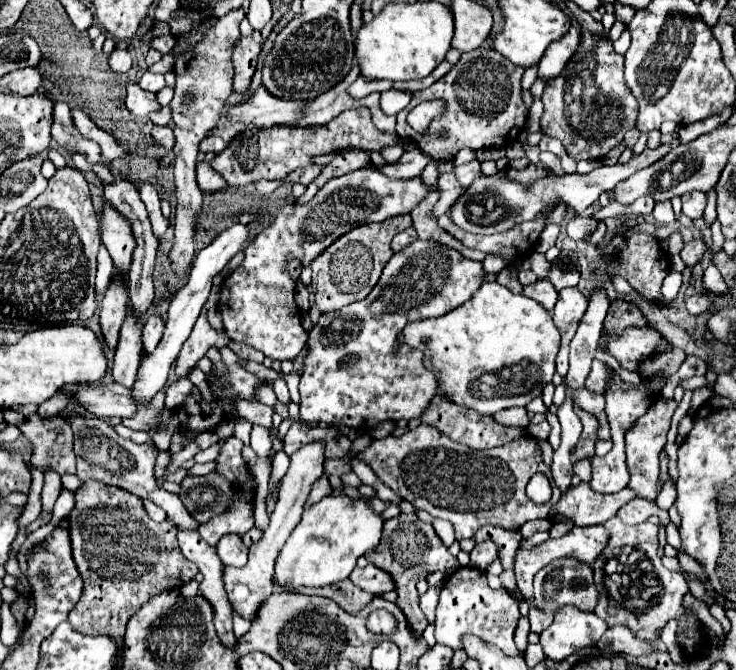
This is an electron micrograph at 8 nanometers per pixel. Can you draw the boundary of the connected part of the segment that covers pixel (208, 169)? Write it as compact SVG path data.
M201 161L197 163L197 185L203 193L213 193L217 189L223 189L227 183L209 163Z

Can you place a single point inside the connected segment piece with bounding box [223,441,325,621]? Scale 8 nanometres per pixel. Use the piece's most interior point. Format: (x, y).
(247, 588)

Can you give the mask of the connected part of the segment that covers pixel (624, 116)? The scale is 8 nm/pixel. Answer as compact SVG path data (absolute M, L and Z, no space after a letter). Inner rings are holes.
M581 31L581 45L577 47L577 53L573 53L569 65L565 65L565 69L553 81L547 81L541 99L545 105L541 117L541 131L545 135L557 137L575 161L603 159L613 145L623 141L625 131L635 127L637 121L637 101L623 81L623 55L615 53L607 37L597 37L589 31Z

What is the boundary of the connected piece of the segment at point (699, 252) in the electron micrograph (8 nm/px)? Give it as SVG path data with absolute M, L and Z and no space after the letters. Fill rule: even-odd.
M703 239L689 241L689 243L685 243L685 247L681 251L681 259L685 261L687 267L693 267L695 263L701 261L701 257L705 255L705 251L707 251L707 243Z

